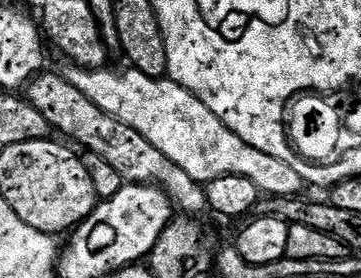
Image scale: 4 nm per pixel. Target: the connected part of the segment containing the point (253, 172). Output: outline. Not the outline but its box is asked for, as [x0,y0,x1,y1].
[65,66,305,197]

